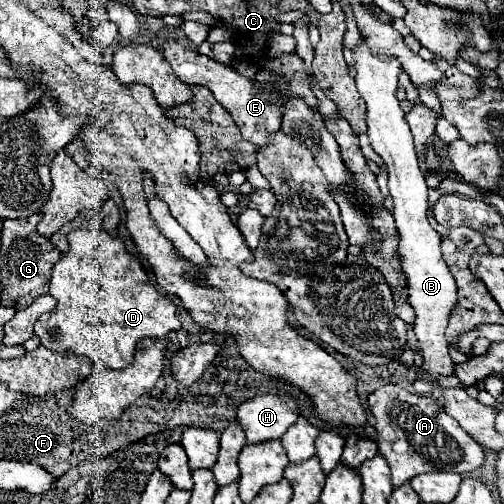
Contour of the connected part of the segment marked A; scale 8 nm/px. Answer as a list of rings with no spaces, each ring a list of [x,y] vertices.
[[[387,384],[371,392],[367,404],[371,404],[379,454],[391,466],[393,486],[401,486],[423,472],[471,472],[485,460],[483,448],[433,398]]]

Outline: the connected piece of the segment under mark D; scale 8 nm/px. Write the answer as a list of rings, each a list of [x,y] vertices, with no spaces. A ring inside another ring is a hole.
[[[75,228],[75,230],[69,232],[67,240],[69,240],[69,252],[53,266],[53,272],[51,272],[51,290],[49,290],[49,292],[51,292],[53,298],[57,298],[59,304],[57,304],[57,308],[55,308],[53,312],[41,316],[41,318],[37,320],[37,324],[35,324],[35,334],[41,338],[41,344],[43,344],[43,346],[47,346],[47,348],[51,348],[51,350],[55,350],[55,352],[61,352],[61,354],[73,352],[75,356],[89,356],[95,364],[103,364],[103,366],[107,366],[107,368],[121,370],[121,368],[125,368],[125,366],[131,364],[133,352],[135,352],[135,344],[137,344],[141,338],[145,338],[145,336],[151,336],[151,338],[165,338],[171,330],[179,330],[179,328],[181,328],[181,322],[177,320],[177,314],[175,314],[175,312],[177,312],[177,306],[149,280],[149,276],[147,276],[145,268],[141,266],[141,262],[125,250],[123,242],[121,242],[117,236],[111,236],[109,232],[105,232],[105,230],[95,230],[95,228]]]

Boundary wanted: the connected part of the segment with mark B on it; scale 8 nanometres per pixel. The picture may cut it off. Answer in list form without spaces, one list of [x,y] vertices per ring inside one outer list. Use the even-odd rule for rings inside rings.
[[[361,38],[353,48],[355,58],[355,80],[361,98],[367,104],[367,136],[371,140],[373,150],[385,160],[389,166],[389,192],[395,200],[393,216],[395,226],[399,230],[399,246],[397,254],[401,258],[401,268],[409,282],[409,304],[415,308],[415,336],[423,350],[423,370],[431,380],[439,374],[453,374],[455,362],[449,356],[449,344],[445,340],[445,330],[451,314],[457,306],[457,286],[455,280],[441,256],[441,236],[427,220],[427,182],[425,174],[419,168],[419,160],[413,148],[413,136],[409,132],[409,124],[405,122],[405,112],[399,106],[397,98],[397,80],[401,74],[401,62],[391,58],[373,56],[367,40]]]

